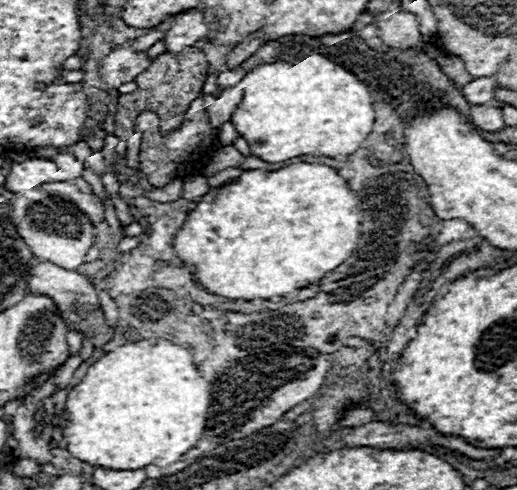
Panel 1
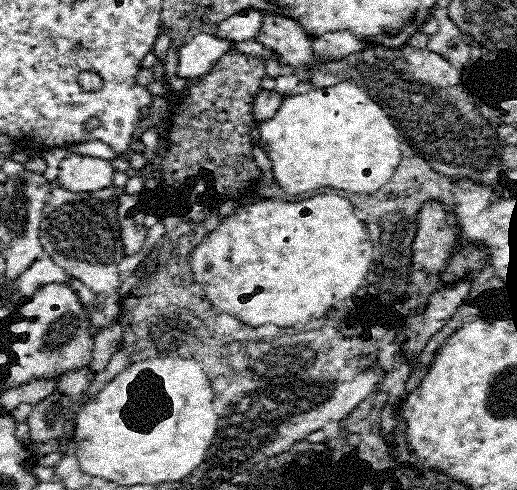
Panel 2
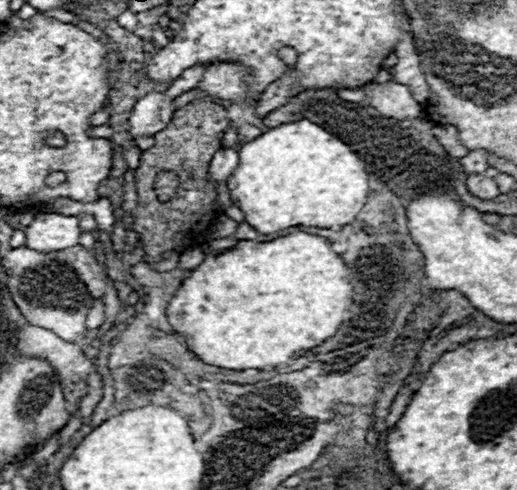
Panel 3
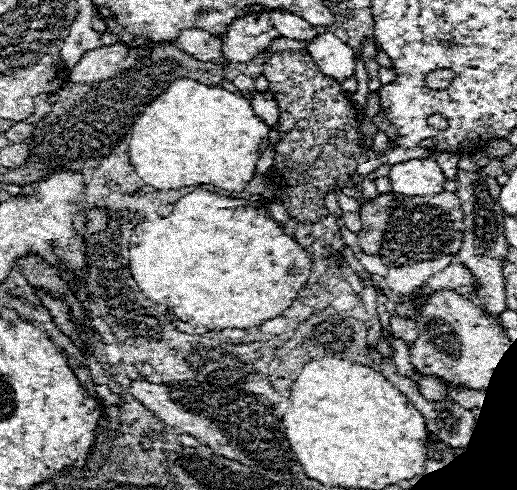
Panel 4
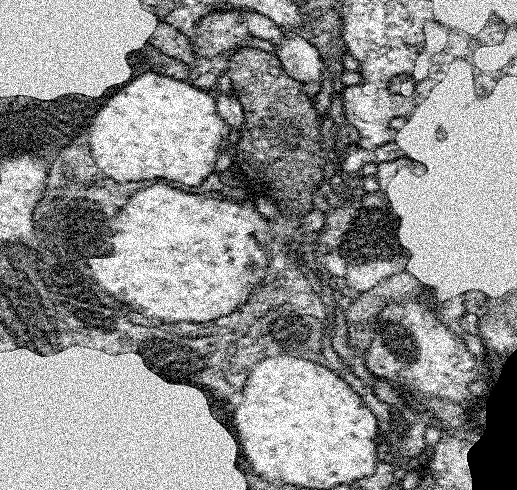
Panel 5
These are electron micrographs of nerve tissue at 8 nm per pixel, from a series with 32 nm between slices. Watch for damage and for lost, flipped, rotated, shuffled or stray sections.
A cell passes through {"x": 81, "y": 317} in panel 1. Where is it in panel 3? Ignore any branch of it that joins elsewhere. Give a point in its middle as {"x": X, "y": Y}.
{"x": 72, "y": 365}

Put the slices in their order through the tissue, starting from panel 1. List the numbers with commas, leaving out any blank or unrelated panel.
1, 3, 5, 4, 2

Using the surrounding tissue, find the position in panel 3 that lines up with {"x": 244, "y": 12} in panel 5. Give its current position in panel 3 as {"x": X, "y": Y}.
{"x": 208, "y": 62}

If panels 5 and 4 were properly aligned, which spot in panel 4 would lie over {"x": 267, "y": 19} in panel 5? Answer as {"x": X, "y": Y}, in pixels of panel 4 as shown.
{"x": 301, "y": 20}

